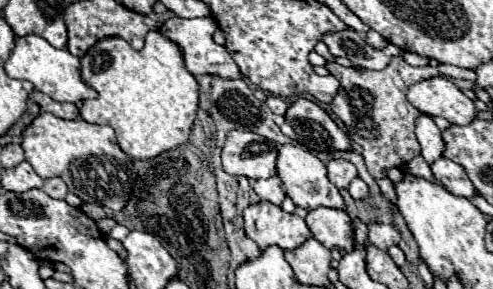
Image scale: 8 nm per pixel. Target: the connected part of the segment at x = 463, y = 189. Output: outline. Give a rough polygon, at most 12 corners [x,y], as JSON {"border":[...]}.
{"border":[[438,158],[432,174],[452,196],[476,196],[462,166]]}

